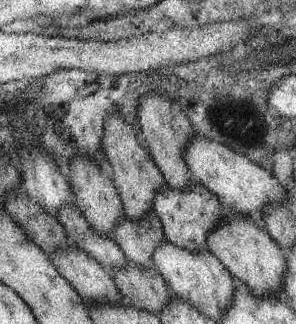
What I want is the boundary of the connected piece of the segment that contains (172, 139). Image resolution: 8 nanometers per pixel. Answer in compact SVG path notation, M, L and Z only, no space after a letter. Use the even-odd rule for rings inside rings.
M148 89L139 97L137 123L139 138L152 156L156 167L162 172L168 187L183 190L194 180L183 158L187 141L195 133L192 122L174 99L168 99L162 95L152 95Z

